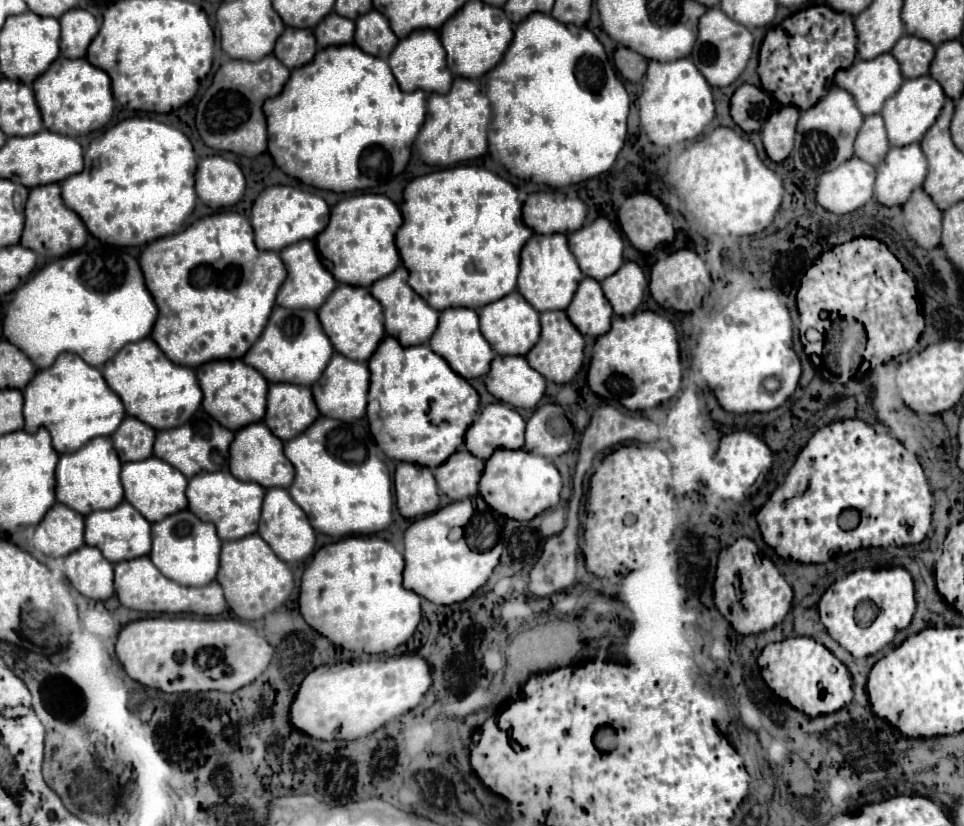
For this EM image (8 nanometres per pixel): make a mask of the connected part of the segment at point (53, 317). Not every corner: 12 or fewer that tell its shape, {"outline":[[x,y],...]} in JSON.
{"outline":[[122,248],[80,250],[16,290],[2,326],[40,370],[98,368],[158,308]]}

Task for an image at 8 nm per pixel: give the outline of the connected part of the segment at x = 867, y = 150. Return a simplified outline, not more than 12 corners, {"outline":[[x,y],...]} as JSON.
{"outline":[[880,114],[864,118],[854,156],[876,166],[890,150]]}

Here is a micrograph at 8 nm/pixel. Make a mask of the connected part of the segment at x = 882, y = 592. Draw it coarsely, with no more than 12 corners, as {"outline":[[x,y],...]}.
{"outline":[[906,568],[836,580],[818,612],[852,656],[884,648],[914,616]]}

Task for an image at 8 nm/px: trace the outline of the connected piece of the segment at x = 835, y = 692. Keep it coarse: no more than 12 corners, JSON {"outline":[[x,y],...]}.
{"outline":[[814,638],[758,658],[774,694],[808,716],[852,700],[848,668]]}

